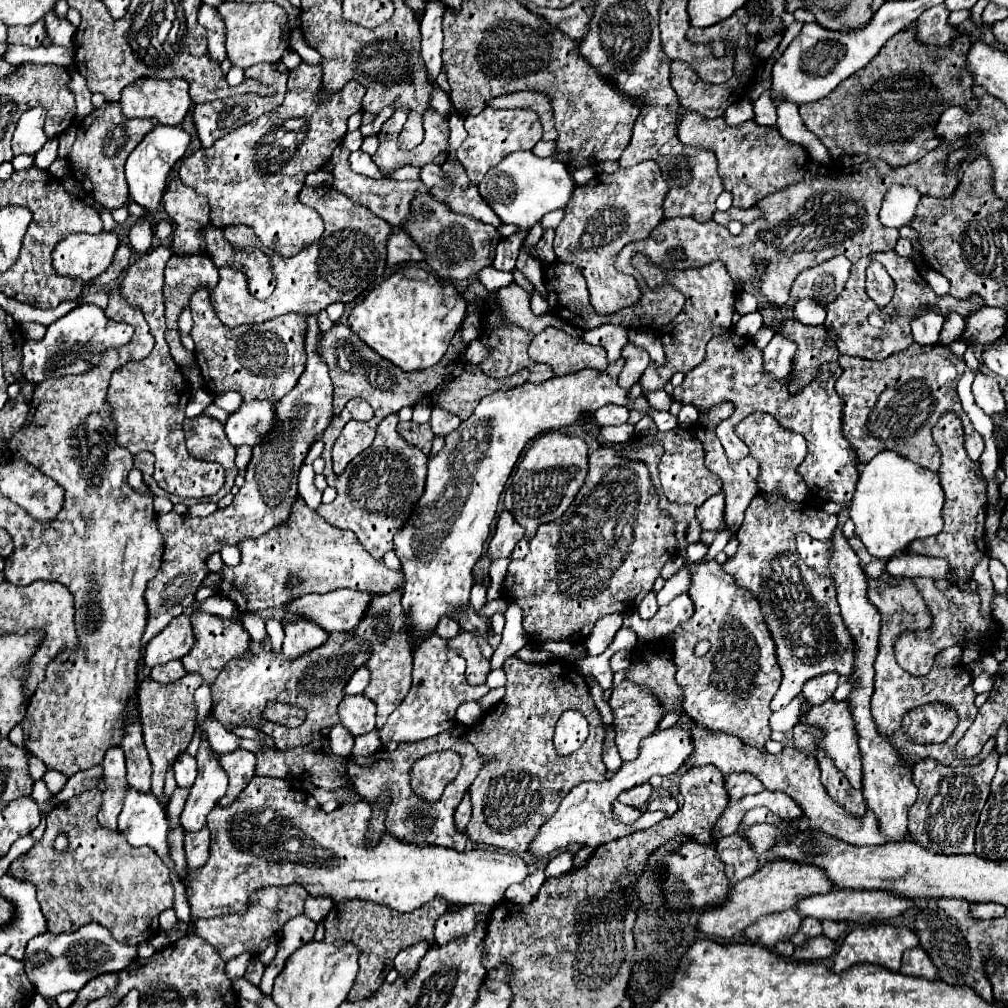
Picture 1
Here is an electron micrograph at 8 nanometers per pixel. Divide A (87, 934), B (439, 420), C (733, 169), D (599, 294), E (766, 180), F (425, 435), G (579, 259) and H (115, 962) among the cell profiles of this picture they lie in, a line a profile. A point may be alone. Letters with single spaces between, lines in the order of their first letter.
A H
B
C E
D G
F

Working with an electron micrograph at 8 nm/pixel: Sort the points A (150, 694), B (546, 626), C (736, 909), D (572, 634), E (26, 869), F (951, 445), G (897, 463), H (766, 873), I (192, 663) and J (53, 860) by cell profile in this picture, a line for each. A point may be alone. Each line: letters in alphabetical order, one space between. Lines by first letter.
A
B D
C H
E J
F
G
I

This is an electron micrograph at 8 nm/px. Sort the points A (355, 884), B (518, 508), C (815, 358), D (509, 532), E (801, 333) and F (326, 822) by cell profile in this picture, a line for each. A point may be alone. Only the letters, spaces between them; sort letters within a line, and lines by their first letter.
A F
B
C E
D

